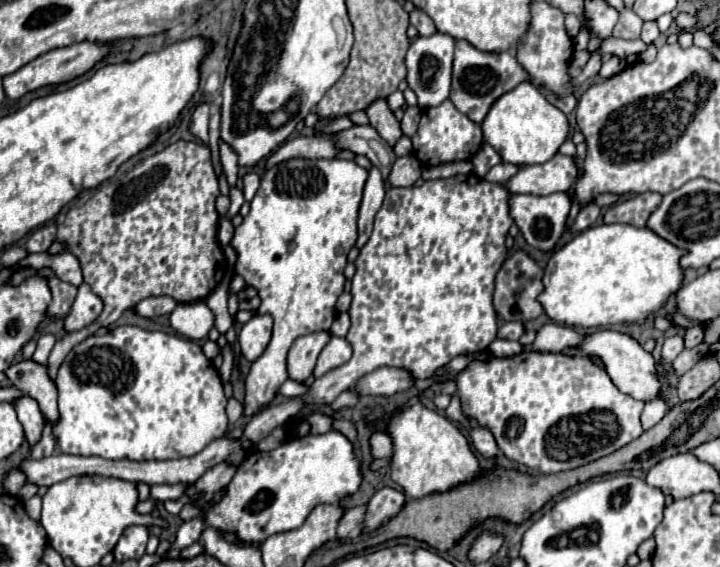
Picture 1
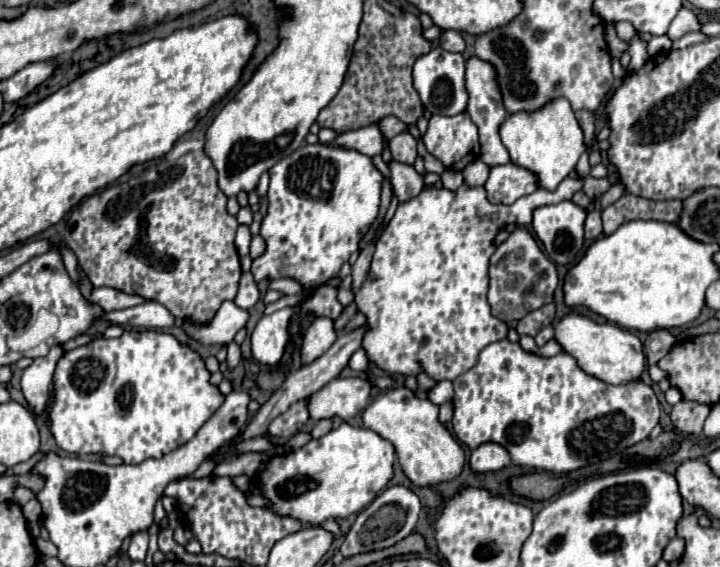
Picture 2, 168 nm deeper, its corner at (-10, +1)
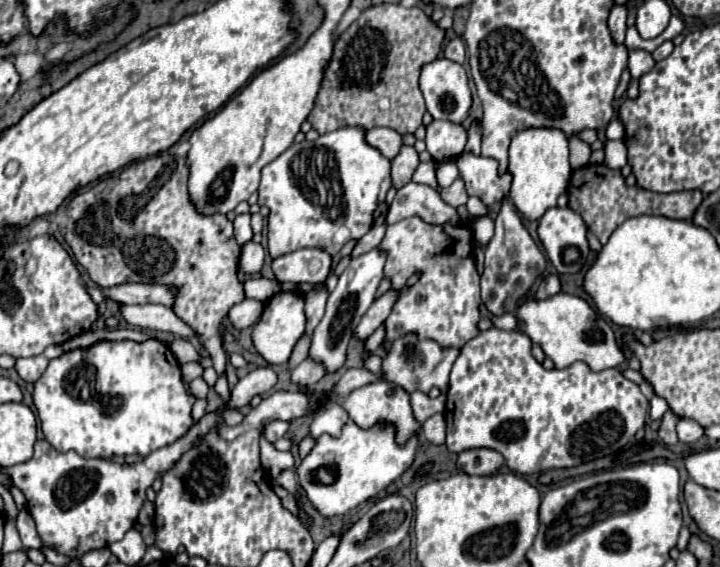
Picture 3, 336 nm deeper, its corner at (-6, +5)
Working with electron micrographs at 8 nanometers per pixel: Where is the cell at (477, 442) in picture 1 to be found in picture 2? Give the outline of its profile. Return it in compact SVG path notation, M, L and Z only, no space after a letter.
M484 443L482 447L474 449L468 459L468 467L474 473L492 473L508 465L510 465L510 455L504 447L498 447L498 443Z

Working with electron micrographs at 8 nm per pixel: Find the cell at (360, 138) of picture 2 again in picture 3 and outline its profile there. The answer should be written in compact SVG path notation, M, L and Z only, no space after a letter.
M372 127L366 131L366 143L378 149L386 159L392 159L402 147L402 135L390 127Z

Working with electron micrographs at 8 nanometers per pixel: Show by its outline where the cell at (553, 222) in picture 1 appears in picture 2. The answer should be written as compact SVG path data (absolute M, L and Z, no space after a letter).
M572 201L546 205L534 211L532 229L554 263L578 263L584 253L584 219L586 209L574 205Z

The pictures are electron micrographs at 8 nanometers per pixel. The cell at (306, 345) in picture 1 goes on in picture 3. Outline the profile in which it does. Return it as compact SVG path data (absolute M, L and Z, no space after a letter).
M326 287L322 289L312 289L304 295L306 301L306 335L314 333L314 327L320 323L322 315L324 315L324 307L326 307L326 299L328 299L328 291Z

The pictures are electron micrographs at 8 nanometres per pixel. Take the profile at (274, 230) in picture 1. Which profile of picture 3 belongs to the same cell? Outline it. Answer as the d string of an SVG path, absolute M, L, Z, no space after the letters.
M342 127L332 133L320 135L316 141L302 141L290 145L278 159L262 169L258 205L270 209L268 215L268 251L272 257L286 255L302 247L318 247L334 255L350 239L366 235L374 221L374 211L386 199L390 189L390 161L370 147L364 139L364 129Z

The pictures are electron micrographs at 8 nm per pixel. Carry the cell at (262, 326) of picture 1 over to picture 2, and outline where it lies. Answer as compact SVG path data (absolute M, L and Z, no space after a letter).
M284 307L272 315L264 315L252 333L252 355L258 363L278 365L290 343L290 319L300 307Z

